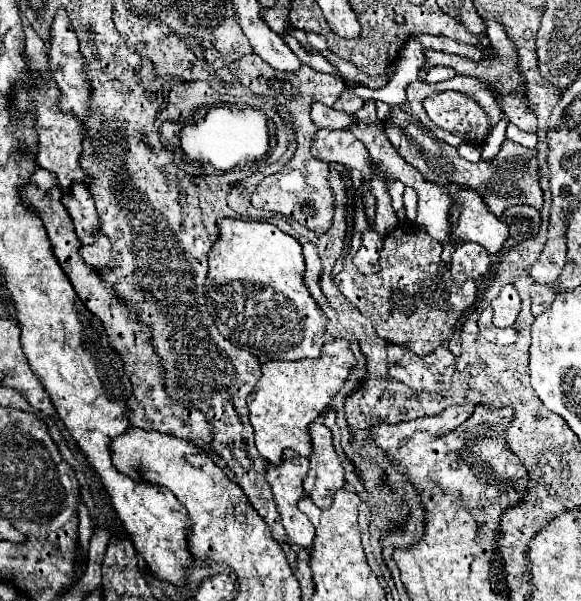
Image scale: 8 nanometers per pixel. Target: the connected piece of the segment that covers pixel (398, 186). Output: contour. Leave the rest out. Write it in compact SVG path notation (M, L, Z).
M391 182L389 184L389 194L393 198L393 210L399 210L403 208L403 184L401 182Z

